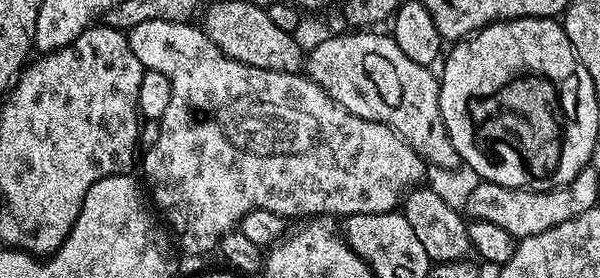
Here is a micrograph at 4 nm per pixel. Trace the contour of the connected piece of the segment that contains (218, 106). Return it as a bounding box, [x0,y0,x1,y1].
[128,22,428,256]

